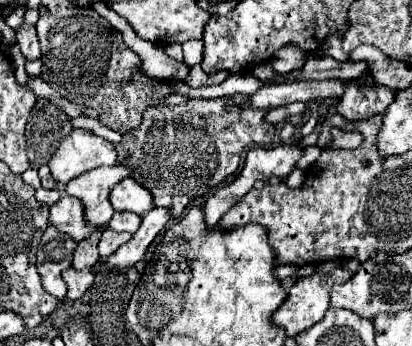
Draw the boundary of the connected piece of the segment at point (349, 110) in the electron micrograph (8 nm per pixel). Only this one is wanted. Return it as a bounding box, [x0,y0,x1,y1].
[335,84,393,122]

